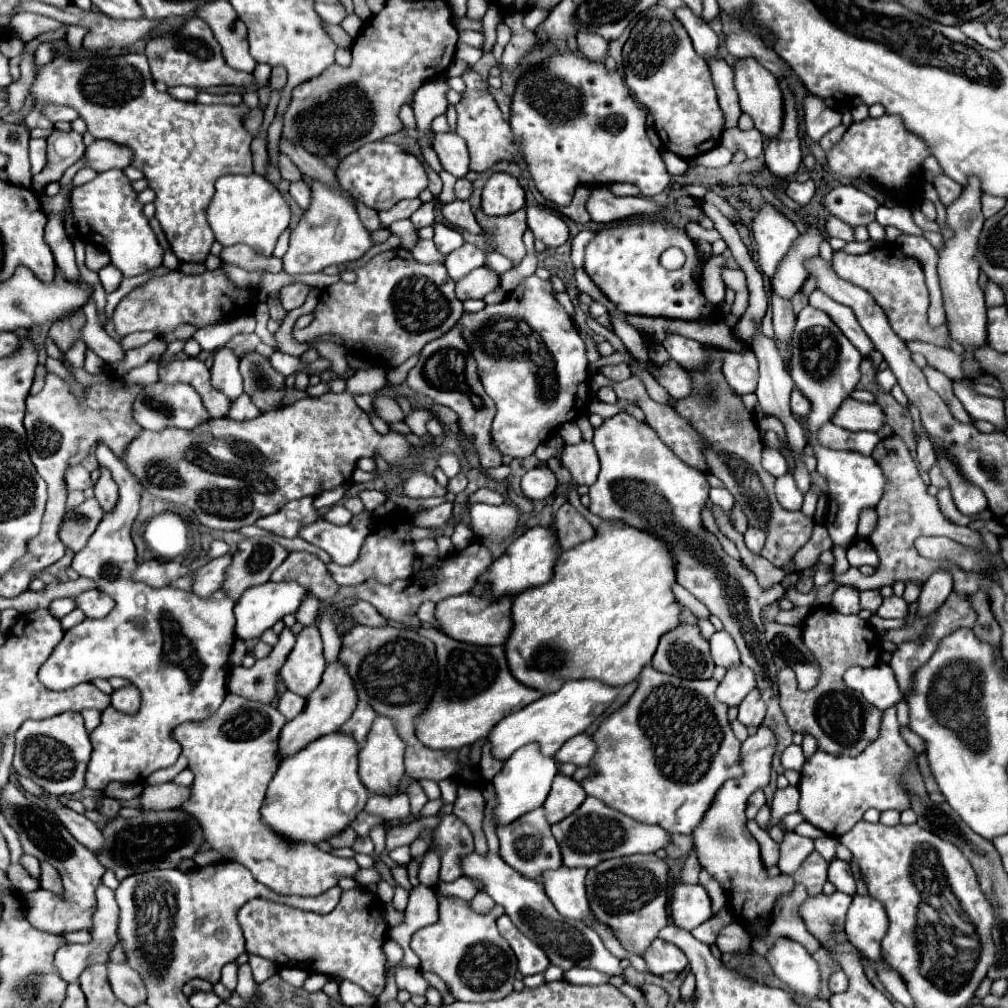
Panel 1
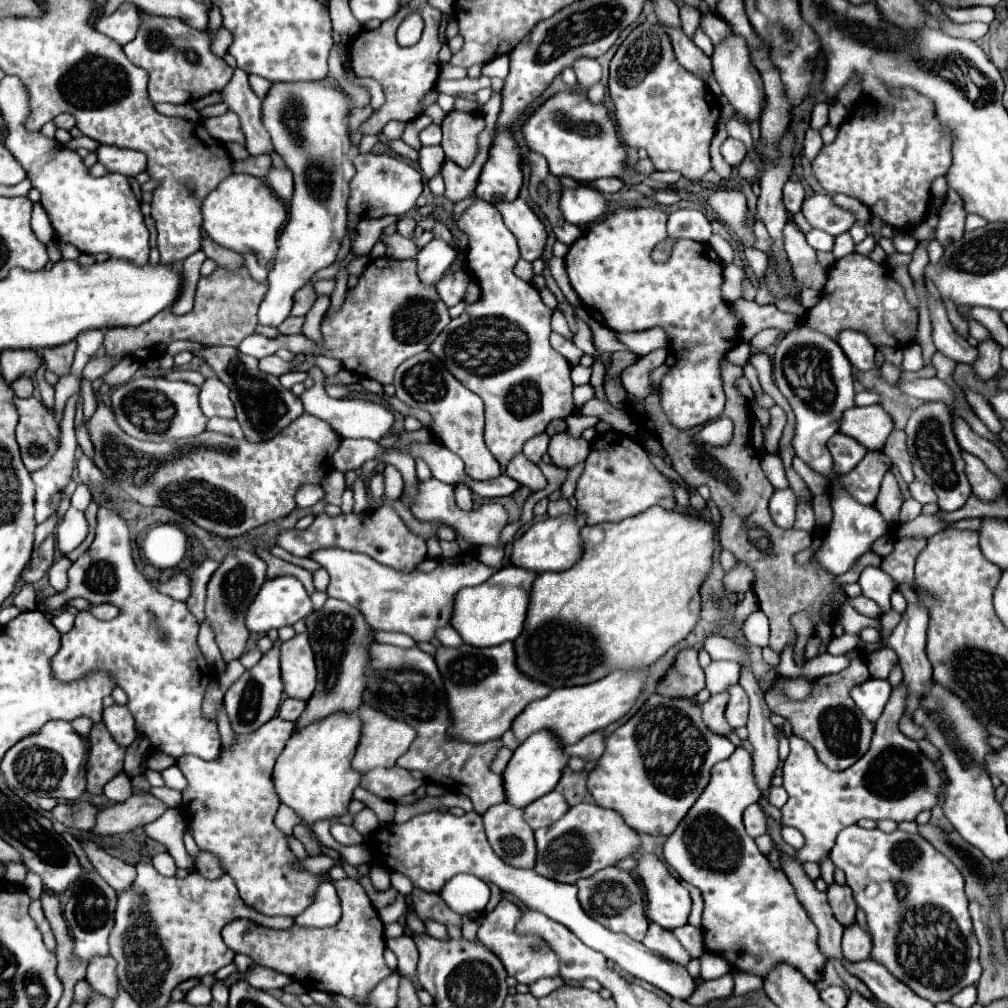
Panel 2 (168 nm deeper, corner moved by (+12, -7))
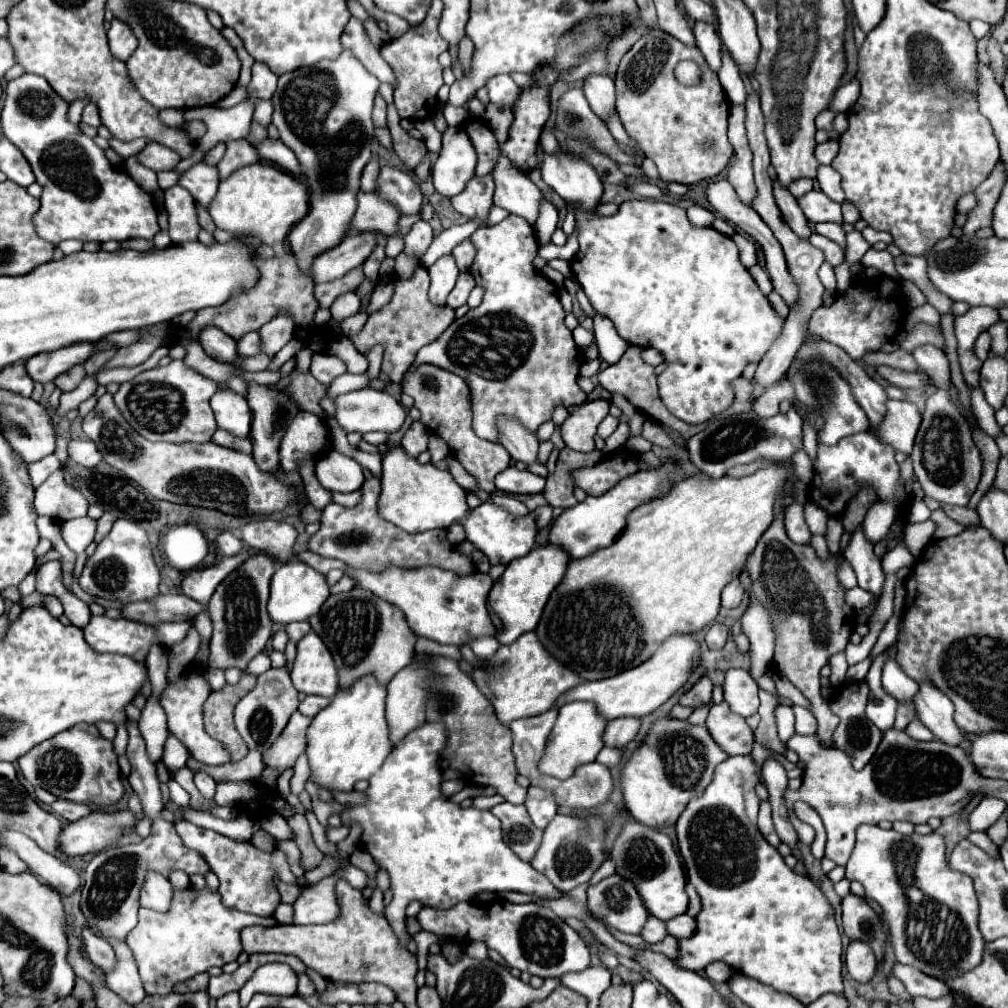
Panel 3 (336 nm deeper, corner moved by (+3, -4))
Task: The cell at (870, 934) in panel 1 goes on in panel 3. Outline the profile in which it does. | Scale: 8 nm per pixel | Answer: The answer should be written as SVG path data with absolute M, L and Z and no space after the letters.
M850 942L850 946L846 948L846 968L856 982L864 984L872 980L876 972L876 958L864 942Z

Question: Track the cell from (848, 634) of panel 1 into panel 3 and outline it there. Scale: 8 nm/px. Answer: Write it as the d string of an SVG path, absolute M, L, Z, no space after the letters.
M864 680L844 684L840 688L838 696L830 700L832 712L840 718L840 726L834 732L834 746L840 748L842 752L846 752L852 758L852 766L856 770L862 770L870 762L870 758L874 756L874 752L876 752L876 748L878 748L878 744L882 740L882 732L876 726L872 726L872 722L868 722L868 718L864 714L866 702L868 702L868 686L866 686Z

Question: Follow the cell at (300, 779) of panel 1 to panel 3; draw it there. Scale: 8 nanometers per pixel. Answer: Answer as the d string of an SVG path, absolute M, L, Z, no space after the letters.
M372 674L358 678L350 688L340 688L338 694L332 698L330 706L320 710L320 714L316 714L316 718L308 728L306 756L310 760L310 770L312 770L310 780L328 790L350 792L354 790L354 784L358 780L368 780L372 774L376 774L376 770L380 770L390 750L392 750L392 740L386 722L386 686L380 686L380 682L372 678Z

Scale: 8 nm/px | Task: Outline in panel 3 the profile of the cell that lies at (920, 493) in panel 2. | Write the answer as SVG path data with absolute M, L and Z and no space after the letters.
M942 504L942 508L944 508L944 512L952 518L952 520L956 520L956 522L960 522L960 524L964 524L964 526L980 526L980 518L978 518L978 514L976 514L976 510L970 510L970 508L958 508L958 506L948 506L948 504Z

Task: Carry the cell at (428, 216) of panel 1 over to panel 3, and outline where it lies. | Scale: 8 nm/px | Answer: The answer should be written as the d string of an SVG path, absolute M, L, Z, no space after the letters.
M418 220L418 222L412 226L410 234L406 236L404 252L406 252L408 256L420 258L420 256L428 250L430 242L432 242L432 228L430 228L430 224L424 222L424 220Z

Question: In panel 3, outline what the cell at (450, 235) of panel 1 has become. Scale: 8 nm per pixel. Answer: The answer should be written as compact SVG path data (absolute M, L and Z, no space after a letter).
M442 256L434 266L428 268L430 274L430 302L436 306L444 306L448 294L452 292L456 278L458 278L458 268L452 256Z

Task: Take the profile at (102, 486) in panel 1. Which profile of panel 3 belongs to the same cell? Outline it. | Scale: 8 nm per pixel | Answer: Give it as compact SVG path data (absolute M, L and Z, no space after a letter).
M72 438L68 442L68 456L72 462L82 464L86 468L94 468L100 464L102 454L96 450L96 444L90 440L76 440Z

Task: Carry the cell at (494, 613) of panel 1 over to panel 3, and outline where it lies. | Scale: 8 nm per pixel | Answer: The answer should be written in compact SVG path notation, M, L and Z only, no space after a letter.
M544 544L508 564L502 578L492 586L492 590L488 594L488 602L490 602L492 610L504 622L504 630L496 632L496 638L502 644L512 644L518 636L536 628L540 614L550 598L550 592L564 578L564 570L566 570L568 562L570 562L570 556L568 556L568 552L564 552L562 546Z

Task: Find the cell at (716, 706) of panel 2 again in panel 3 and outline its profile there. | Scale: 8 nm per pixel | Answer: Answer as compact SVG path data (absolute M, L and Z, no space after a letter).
M714 704L706 718L706 728L712 734L714 742L728 754L750 754L754 746L754 732L746 724L746 720L734 712L730 712L728 704Z

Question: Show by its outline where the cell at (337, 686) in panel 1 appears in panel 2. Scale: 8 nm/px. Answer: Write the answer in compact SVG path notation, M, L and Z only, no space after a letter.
M327 599L323 609L313 611L307 619L311 647L317 663L317 687L307 701L303 717L295 721L295 733L313 721L329 717L333 713L355 713L361 707L361 695L365 687L367 643L373 641L373 631L363 615L349 603L339 599Z

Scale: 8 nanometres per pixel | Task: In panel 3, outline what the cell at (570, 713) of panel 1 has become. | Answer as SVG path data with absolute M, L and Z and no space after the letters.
M674 634L668 638L652 658L632 670L626 670L624 674L616 674L612 678L596 680L596 682L584 682L566 694L560 696L556 702L556 708L560 708L566 702L572 700L590 700L598 706L598 712L606 720L624 718L624 716L646 716L660 708L666 700L670 700L690 678L692 670L700 664L700 644L694 634Z

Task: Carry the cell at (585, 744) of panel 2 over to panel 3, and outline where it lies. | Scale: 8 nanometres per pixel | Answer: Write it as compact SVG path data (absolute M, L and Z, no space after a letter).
M616 718L608 722L608 728L604 732L604 744L612 748L622 748L628 742L636 738L640 732L640 720L638 718Z

